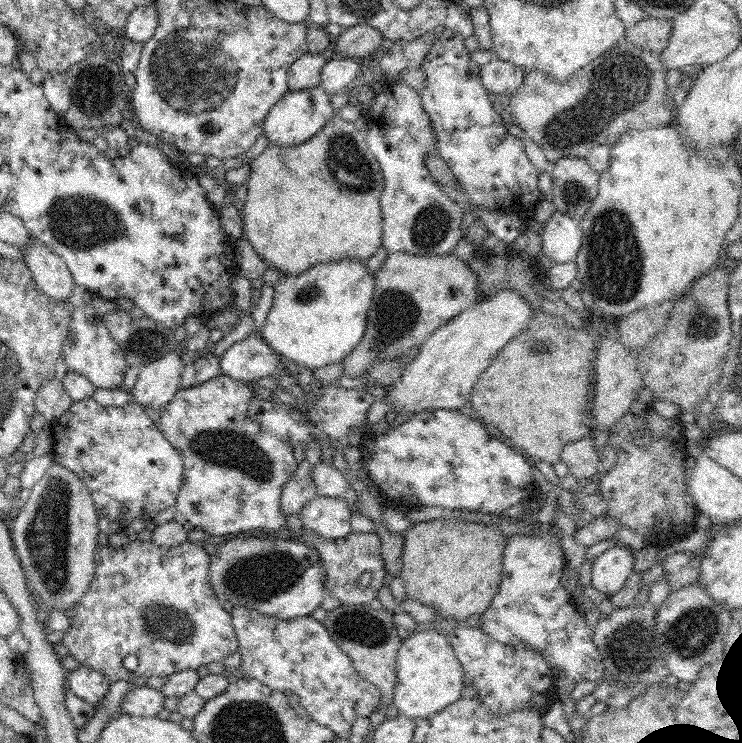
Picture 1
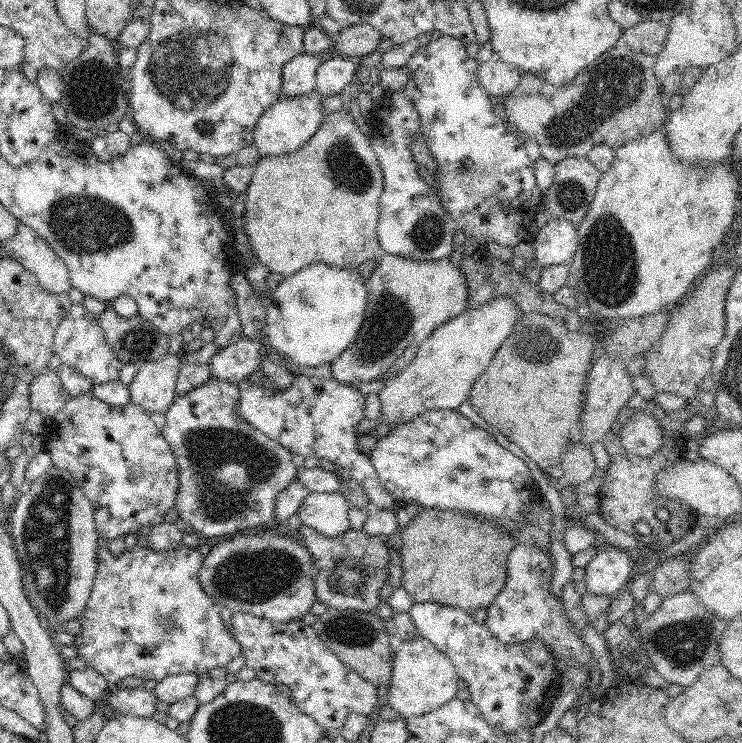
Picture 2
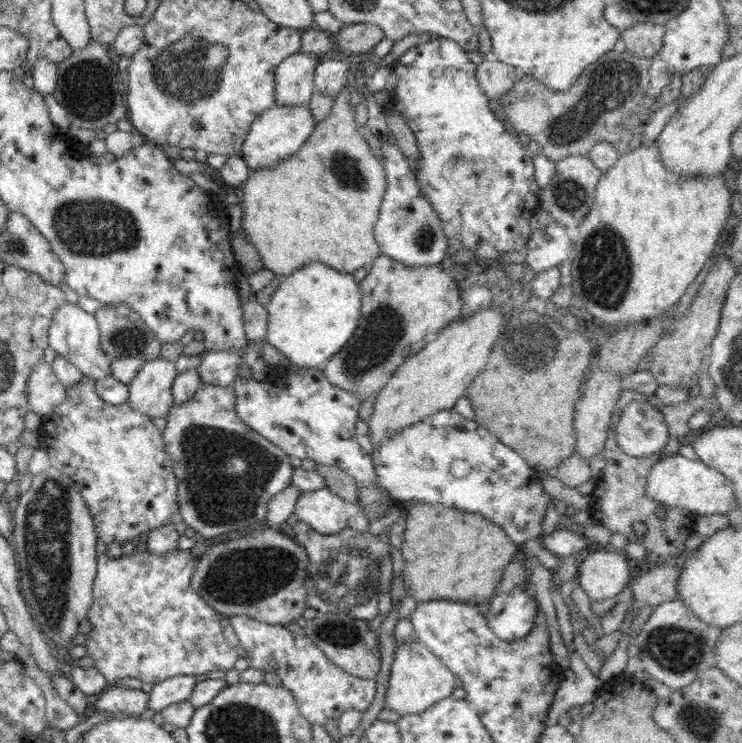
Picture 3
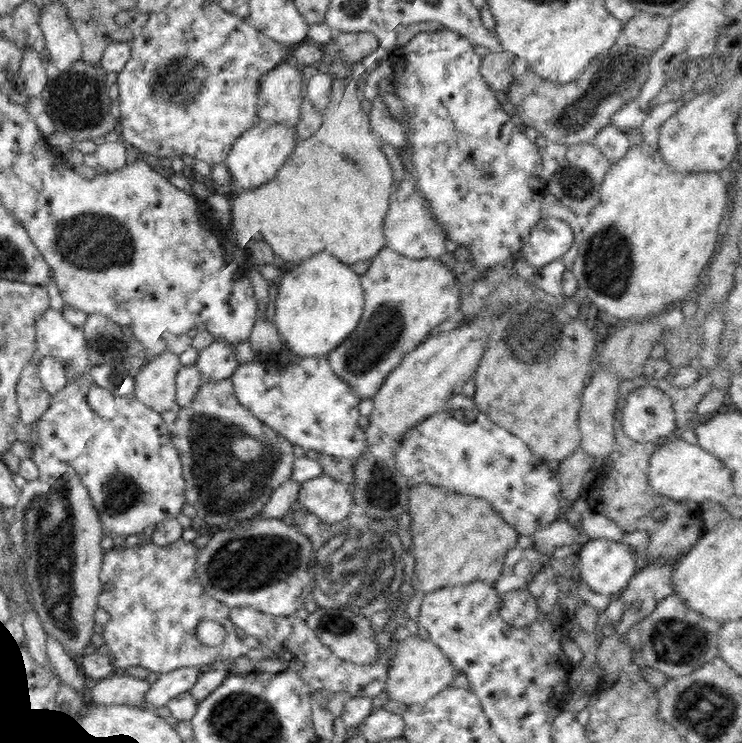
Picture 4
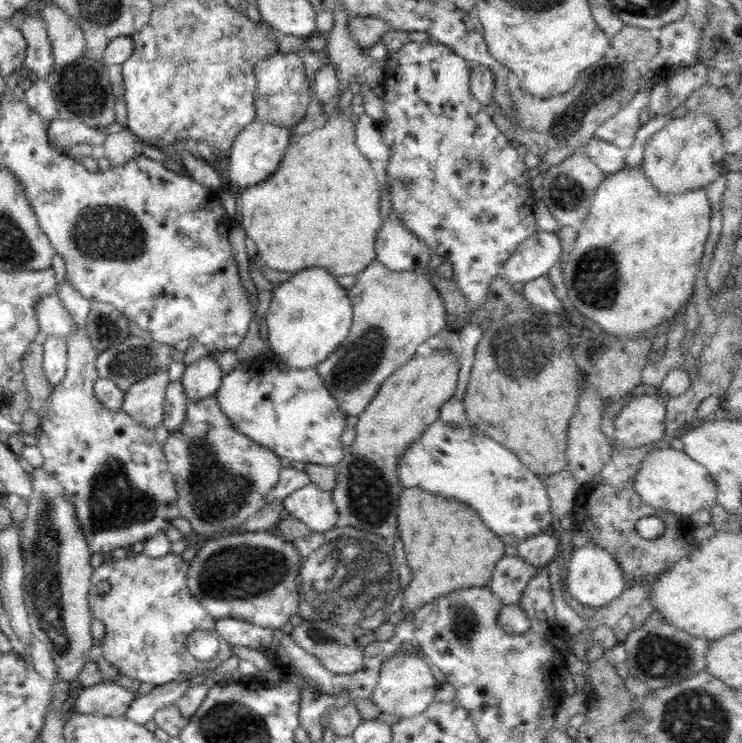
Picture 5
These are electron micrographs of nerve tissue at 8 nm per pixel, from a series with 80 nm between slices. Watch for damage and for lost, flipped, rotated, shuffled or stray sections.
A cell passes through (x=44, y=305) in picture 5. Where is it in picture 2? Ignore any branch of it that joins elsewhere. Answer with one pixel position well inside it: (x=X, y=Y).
(x=79, y=341)

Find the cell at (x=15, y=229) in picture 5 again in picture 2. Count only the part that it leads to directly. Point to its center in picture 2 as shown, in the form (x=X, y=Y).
(x=34, y=255)

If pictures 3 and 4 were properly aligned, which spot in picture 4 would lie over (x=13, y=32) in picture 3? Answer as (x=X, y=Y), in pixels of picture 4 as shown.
(x=5, y=43)

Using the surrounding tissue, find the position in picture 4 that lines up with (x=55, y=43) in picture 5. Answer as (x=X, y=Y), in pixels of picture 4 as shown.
(x=47, y=54)

